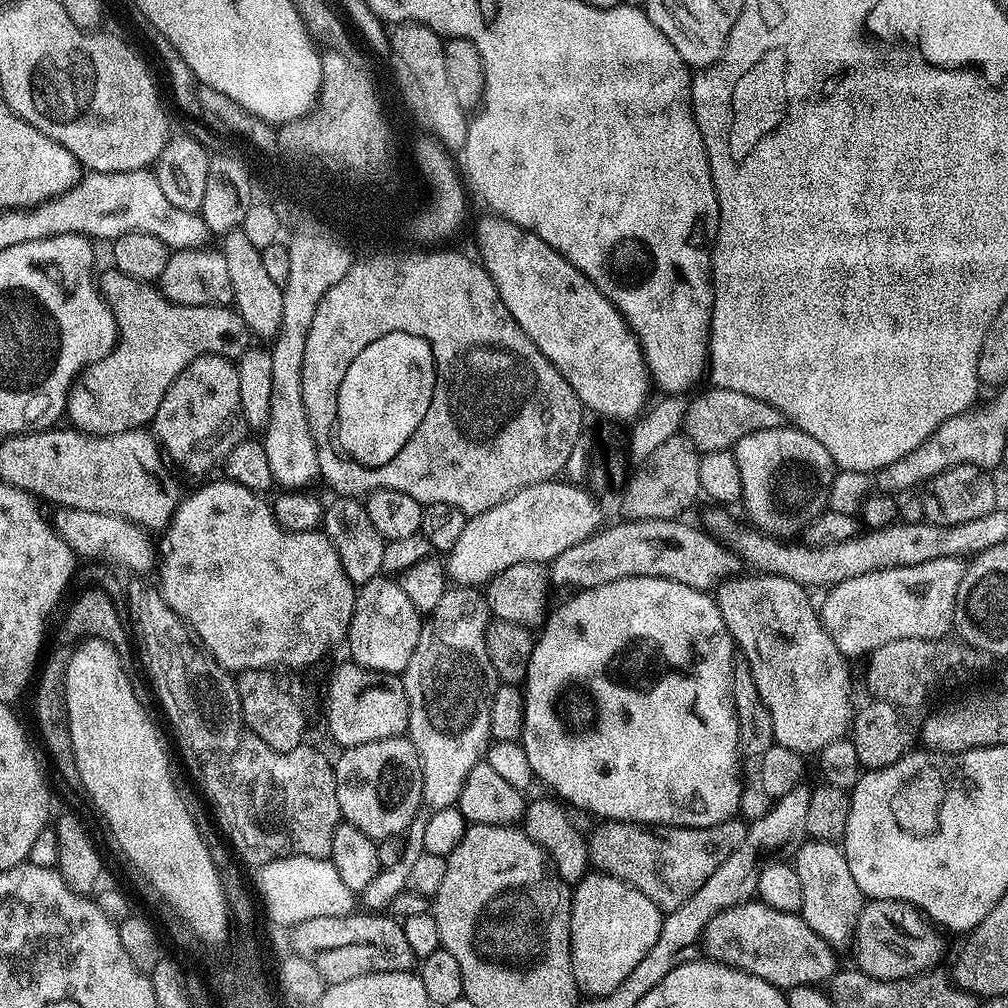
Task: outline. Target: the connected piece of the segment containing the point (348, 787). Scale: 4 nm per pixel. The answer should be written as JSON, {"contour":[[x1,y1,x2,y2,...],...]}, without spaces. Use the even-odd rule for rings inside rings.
{"contour":[[395,736,394,738,382,738,378,742,366,742,362,746,354,746,353,748,343,749,339,753,340,757,335,757,334,771,336,773,336,793,338,794,338,806,340,807,341,817,347,823,358,826,358,830,362,830,371,836,373,840,379,842,386,839,387,836,400,836,401,834,409,831,413,827,412,819,416,816,416,811,421,811,424,799,422,798,422,766,418,754,414,750,412,741,404,736]]}

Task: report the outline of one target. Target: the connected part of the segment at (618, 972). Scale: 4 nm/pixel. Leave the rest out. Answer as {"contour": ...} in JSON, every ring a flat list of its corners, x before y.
{"contour":[[596,870,575,885,570,914,570,946,576,987,585,997,605,996,629,976,658,942,664,916,646,894]]}

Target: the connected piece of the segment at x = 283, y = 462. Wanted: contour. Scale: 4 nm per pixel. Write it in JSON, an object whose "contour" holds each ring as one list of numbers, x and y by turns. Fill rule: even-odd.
{"contour":[[300,239,290,252,290,278,282,286,282,322,270,344,270,418,262,430,270,474,284,490,305,489,312,479,320,476,318,450,306,414,306,402,302,402,302,358,306,358,306,338,318,310,319,296,330,290,328,284,341,276,345,264,348,260,344,252,321,240]]}

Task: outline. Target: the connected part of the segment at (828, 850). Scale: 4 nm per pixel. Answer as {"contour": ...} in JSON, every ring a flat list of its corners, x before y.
{"contour":[[805,839,796,851,794,863,798,870,798,879,802,882,802,906,799,915,827,944,846,945,853,939,855,926,860,911,863,910,866,897,861,892,850,866,846,866,844,849,839,843,831,840]]}

